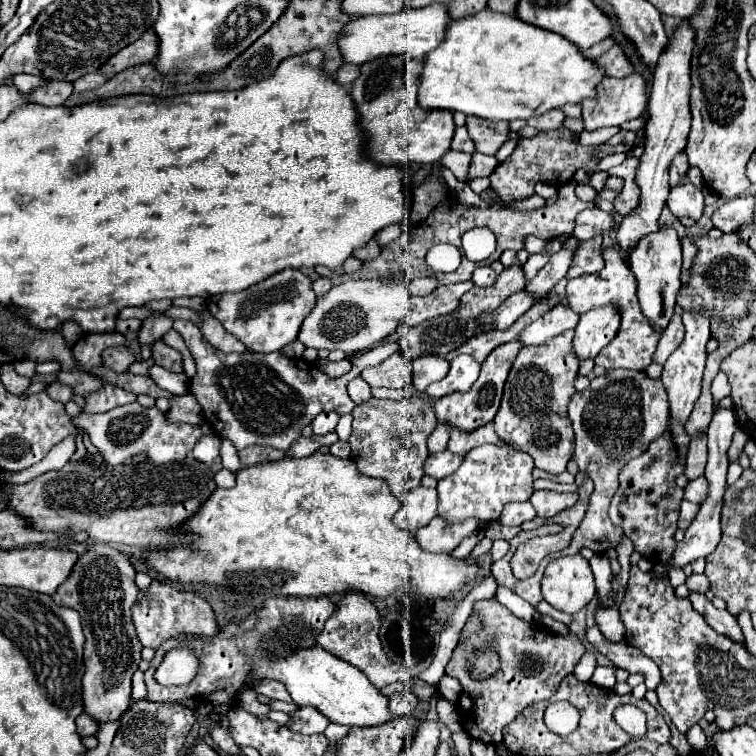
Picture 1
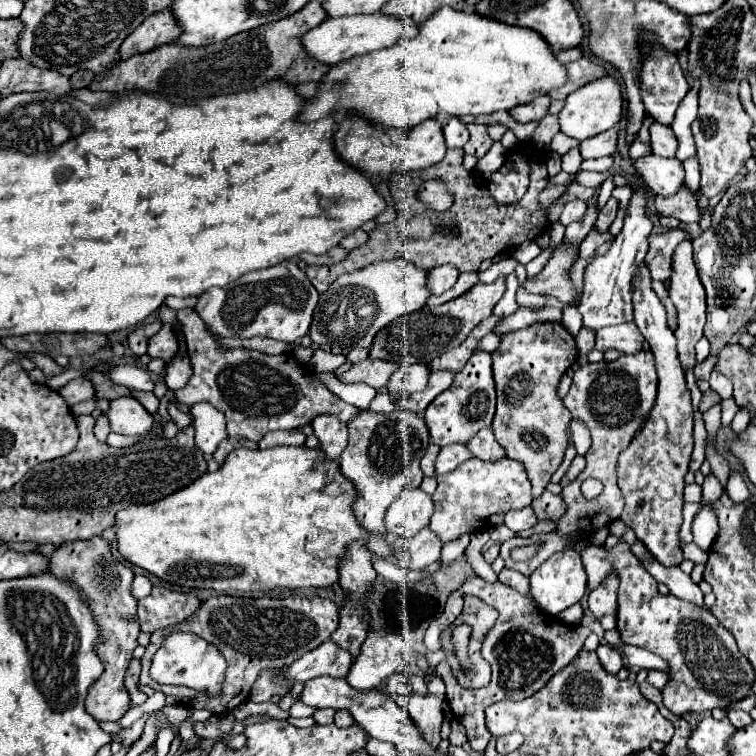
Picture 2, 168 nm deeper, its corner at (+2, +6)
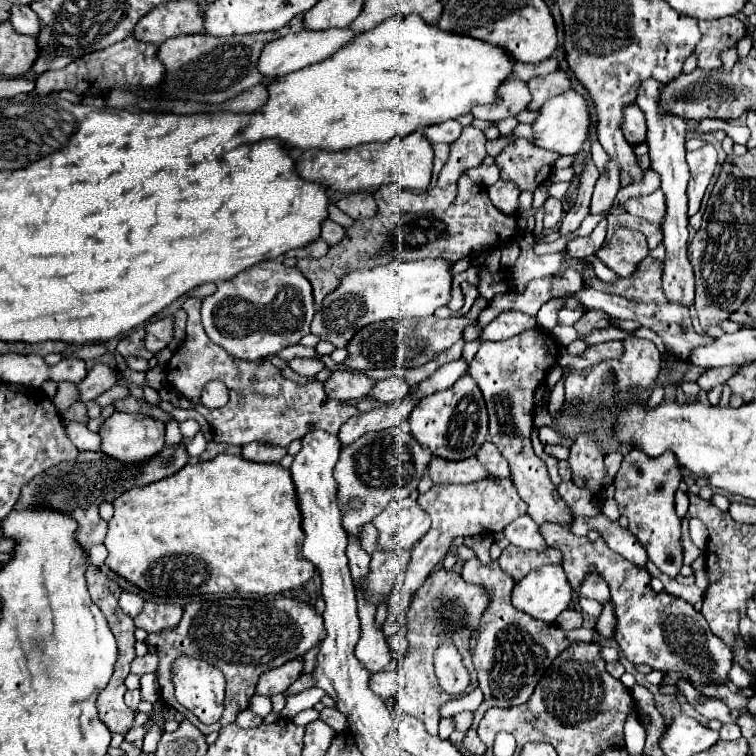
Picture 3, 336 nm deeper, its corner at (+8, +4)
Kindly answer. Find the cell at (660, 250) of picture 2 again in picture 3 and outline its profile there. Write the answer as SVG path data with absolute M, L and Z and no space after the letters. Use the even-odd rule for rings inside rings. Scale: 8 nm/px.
M617 227L613 237L603 243L599 251L595 251L595 257L613 269L619 277L629 277L633 275L637 263L647 257L645 235L627 227Z

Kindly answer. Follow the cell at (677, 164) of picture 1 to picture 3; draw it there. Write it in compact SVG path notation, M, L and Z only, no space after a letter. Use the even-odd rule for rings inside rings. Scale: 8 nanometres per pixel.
M635 103L625 105L625 123L621 123L621 131L631 145L639 145L645 141L645 135L647 135L645 115Z

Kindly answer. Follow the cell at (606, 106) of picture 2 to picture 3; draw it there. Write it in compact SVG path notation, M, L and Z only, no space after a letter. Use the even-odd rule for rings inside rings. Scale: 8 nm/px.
M565 91L563 95L549 99L539 109L539 117L533 123L533 145L545 151L553 151L557 155L575 155L587 141L589 127L591 117L587 101L577 91Z

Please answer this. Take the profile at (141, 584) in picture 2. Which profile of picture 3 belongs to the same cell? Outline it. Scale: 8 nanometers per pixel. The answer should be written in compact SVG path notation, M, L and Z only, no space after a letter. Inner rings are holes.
M123 591L121 593L121 599L119 599L119 605L121 605L121 609L125 613L129 613L131 617L135 617L141 611L141 607L143 607L143 599L139 595L135 595L135 593Z

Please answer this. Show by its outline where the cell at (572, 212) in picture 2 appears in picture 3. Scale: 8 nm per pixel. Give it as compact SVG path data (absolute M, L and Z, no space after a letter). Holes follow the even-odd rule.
M549 197L543 207L545 207L545 215L543 215L543 225L545 225L545 229L555 229L555 227L559 225L563 213L565 213L563 203L561 203L559 199Z

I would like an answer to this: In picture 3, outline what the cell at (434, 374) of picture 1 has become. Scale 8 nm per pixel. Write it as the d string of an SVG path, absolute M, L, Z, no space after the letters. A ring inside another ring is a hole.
M389 377L389 379L377 381L367 397L377 401L395 401L395 399L405 399L407 395L409 395L409 385L403 379Z

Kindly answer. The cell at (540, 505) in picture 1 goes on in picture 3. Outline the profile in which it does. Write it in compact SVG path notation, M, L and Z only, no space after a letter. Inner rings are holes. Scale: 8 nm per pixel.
M553 523L541 525L541 535L549 547L563 553L561 565L573 589L579 589L583 577L591 571L597 571L607 581L617 615L615 639L631 663L643 663L655 671L683 671L695 683L727 681L733 653L725 643L721 643L721 639L711 633L705 617L697 613L691 603L667 591L657 595L649 585L647 569L633 567L633 563L621 559L621 555L611 551L603 539L597 539L593 545L587 541L587 537L577 537L567 531L567 527Z

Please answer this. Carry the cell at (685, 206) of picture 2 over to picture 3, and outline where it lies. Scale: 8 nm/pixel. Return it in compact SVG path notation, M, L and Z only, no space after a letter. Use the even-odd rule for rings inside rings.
M657 189L649 195L639 195L639 197L631 197L625 201L623 205L627 209L627 213L643 217L651 223L661 223L663 213L665 213L665 197L663 191Z

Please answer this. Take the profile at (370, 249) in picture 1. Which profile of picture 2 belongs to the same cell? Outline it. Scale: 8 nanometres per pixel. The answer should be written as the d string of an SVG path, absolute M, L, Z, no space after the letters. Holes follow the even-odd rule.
M357 229L355 233L351 233L351 235L347 235L347 237L343 237L343 241L339 243L341 247L345 247L347 251L351 251L351 249L357 249L357 247L361 247L361 245L365 245L367 243L367 233L363 231L363 229Z

